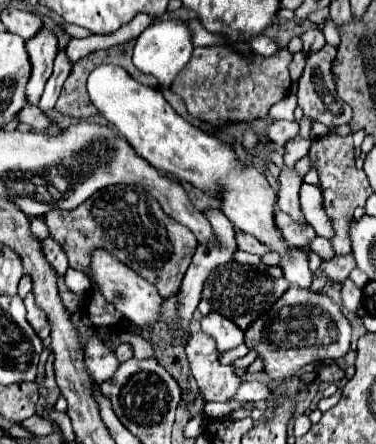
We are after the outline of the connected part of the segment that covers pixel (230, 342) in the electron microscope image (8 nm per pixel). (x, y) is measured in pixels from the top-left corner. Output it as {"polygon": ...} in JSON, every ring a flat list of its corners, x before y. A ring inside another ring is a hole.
{"polygon":[[209,313,207,317,203,317,201,329,213,337,219,357,245,343,243,331,237,329,237,325,233,325,233,321,229,321,227,317,221,317,219,313]]}

